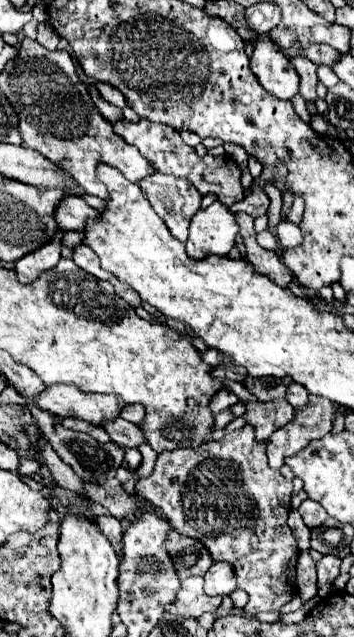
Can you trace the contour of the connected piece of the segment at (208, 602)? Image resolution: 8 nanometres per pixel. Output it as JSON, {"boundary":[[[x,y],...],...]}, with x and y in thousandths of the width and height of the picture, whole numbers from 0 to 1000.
{"boundary":[[[571,906],[520,909],[497,943],[480,947],[469,959],[492,965],[537,965],[537,969],[565,969],[582,959],[610,959],[627,937],[588,937],[571,925],[571,915],[576,915]]]}

